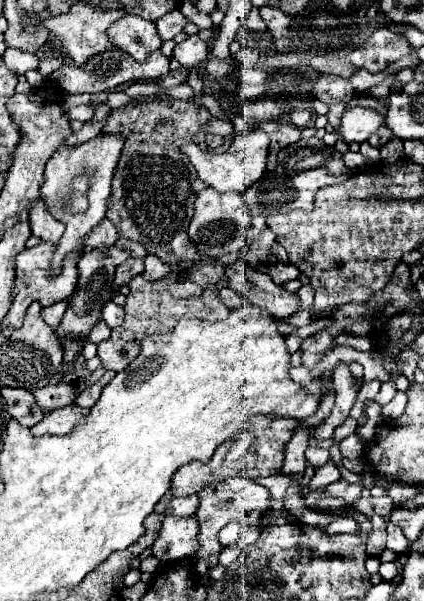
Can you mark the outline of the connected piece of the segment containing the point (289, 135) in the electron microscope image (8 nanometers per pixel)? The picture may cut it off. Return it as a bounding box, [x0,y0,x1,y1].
[261,124,301,170]

